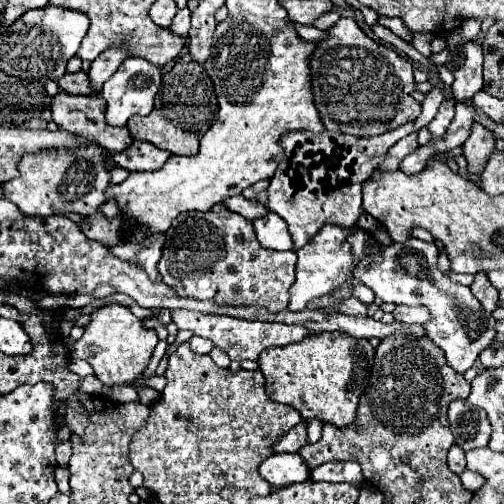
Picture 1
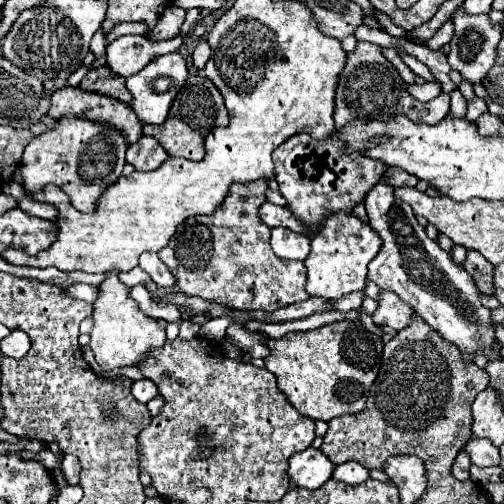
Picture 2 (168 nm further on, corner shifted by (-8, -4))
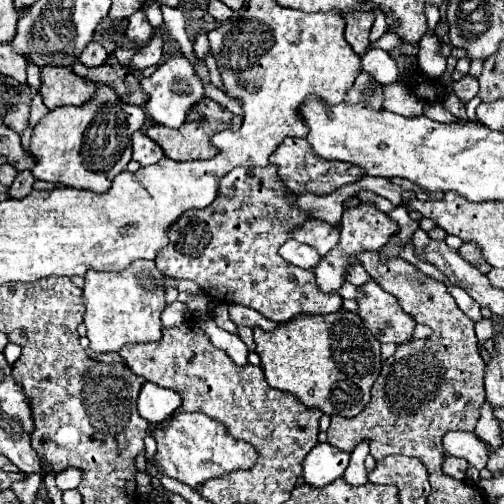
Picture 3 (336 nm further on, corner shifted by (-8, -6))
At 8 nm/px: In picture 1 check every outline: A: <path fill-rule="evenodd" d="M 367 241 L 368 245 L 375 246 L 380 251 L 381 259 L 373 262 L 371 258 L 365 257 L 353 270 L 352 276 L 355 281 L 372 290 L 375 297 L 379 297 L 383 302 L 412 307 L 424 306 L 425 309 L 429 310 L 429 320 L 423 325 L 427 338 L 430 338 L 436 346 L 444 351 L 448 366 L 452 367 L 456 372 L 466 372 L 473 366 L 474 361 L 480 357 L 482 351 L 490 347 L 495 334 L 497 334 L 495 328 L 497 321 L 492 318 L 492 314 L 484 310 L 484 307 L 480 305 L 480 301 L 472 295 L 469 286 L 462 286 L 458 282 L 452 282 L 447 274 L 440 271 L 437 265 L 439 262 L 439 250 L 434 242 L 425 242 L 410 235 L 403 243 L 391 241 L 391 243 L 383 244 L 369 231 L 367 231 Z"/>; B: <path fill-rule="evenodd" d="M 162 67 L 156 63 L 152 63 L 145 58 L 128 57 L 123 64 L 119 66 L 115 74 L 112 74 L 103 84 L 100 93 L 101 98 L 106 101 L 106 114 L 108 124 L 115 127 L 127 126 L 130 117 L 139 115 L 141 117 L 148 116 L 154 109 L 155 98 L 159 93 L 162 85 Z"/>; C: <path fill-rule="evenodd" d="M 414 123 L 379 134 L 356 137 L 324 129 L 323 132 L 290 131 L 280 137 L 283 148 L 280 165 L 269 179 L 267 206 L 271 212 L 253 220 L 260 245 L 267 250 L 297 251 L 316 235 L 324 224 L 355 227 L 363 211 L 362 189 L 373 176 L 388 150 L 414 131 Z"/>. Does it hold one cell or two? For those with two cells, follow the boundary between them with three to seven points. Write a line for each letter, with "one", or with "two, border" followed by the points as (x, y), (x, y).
A: one
B: one
C: two, border (271, 211), (274, 211), (285, 222), (295, 250)

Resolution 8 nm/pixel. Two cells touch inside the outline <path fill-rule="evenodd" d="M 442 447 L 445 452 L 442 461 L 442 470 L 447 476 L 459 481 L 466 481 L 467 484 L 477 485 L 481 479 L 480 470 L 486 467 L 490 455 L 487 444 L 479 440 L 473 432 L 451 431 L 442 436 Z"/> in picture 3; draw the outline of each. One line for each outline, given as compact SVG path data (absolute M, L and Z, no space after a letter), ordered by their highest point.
M451 431L442 436L442 447L445 455L466 459L469 466L465 481L476 486L481 479L480 470L486 467L490 455L487 444L473 432Z
M445 455L442 461L442 470L452 479L465 481L468 462L465 458Z

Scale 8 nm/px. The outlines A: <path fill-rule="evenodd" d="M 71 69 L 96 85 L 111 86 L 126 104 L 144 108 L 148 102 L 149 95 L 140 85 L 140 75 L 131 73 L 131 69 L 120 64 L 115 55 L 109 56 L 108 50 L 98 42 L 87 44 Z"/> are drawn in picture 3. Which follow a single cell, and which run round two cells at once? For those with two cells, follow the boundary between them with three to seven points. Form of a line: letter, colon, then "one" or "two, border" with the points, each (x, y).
A: two, border (109, 56), (102, 64), (92, 67), (78, 61)

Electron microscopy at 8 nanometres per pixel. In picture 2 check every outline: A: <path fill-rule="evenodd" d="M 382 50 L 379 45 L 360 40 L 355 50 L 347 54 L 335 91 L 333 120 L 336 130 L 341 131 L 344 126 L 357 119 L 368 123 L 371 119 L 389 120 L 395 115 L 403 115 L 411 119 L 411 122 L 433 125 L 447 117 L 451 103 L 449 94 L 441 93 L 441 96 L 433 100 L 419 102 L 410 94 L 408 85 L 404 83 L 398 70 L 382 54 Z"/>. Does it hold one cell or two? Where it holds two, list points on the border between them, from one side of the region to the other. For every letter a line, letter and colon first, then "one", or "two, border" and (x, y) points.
A: one

